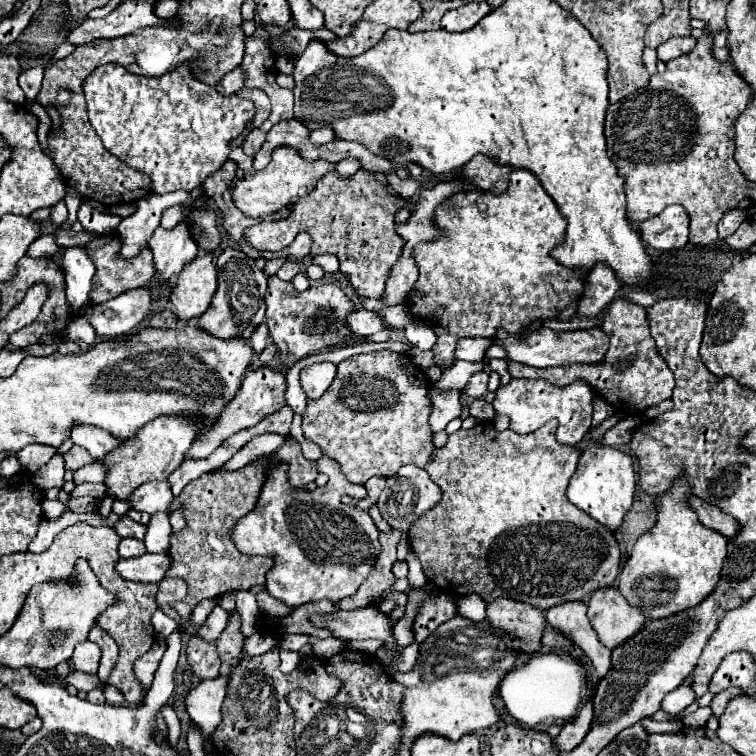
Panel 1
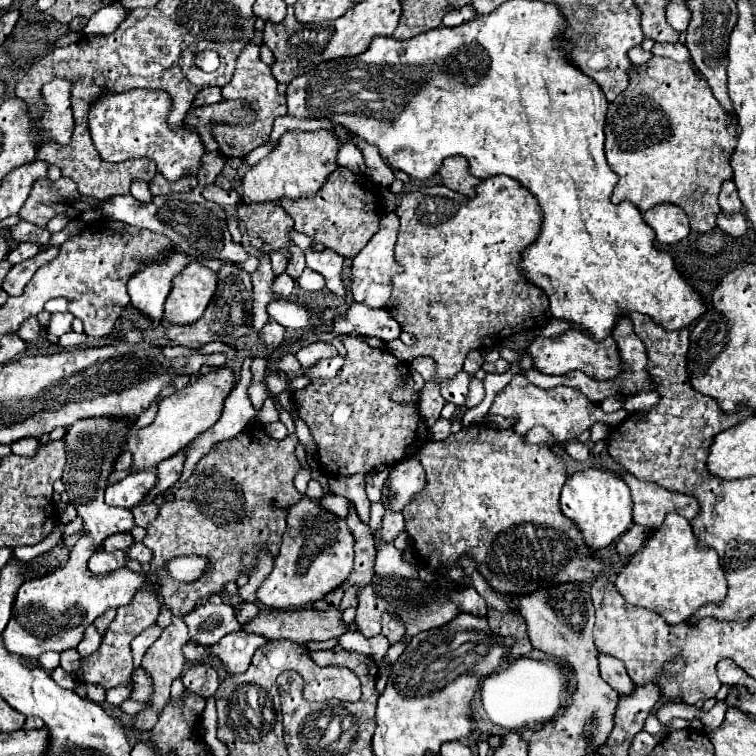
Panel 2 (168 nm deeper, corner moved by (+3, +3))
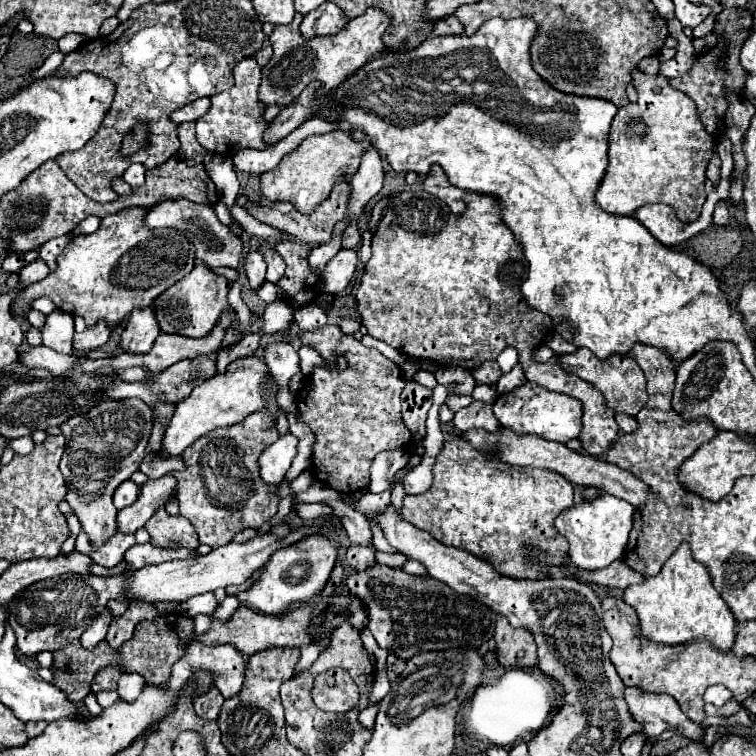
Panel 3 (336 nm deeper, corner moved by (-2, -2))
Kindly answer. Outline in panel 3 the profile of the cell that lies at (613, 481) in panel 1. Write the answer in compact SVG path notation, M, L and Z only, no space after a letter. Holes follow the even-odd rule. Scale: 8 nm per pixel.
M602 495L594 501L582 501L564 511L556 519L556 529L568 541L570 563L576 565L578 569L594 571L594 569L604 569L612 561L622 557L632 531L632 519L634 519L634 505L618 497Z

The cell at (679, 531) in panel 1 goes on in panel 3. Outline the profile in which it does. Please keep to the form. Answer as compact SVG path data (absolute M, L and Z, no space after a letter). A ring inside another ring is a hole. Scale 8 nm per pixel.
M680 545L666 561L658 577L648 577L640 585L624 591L624 601L640 619L642 637L662 645L682 645L696 639L708 641L718 651L730 651L736 635L736 619L726 601L712 587L706 567L690 557L688 545Z

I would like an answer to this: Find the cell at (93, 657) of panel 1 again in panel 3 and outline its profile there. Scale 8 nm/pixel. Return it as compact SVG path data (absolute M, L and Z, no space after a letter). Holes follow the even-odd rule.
M104 609L102 615L96 617L94 623L82 633L80 643L82 643L84 647L94 647L94 645L98 645L98 643L106 637L106 631L108 631L110 621L112 621L112 613L110 613L110 609Z

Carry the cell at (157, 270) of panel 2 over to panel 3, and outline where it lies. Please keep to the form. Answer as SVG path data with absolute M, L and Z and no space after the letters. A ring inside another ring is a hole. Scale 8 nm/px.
M150 305L146 309L136 309L126 319L126 327L120 333L120 349L132 355L150 353L152 343L156 341L158 335L160 329L154 317L154 307Z

